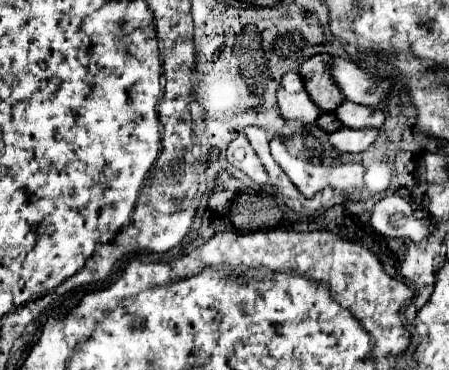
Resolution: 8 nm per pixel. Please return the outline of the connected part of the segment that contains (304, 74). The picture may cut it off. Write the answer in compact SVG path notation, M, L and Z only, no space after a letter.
M317 54L299 68L305 90L321 112L333 112L343 102L343 94L339 94L339 88L331 82L331 74L327 74L327 62L331 62L331 56Z

